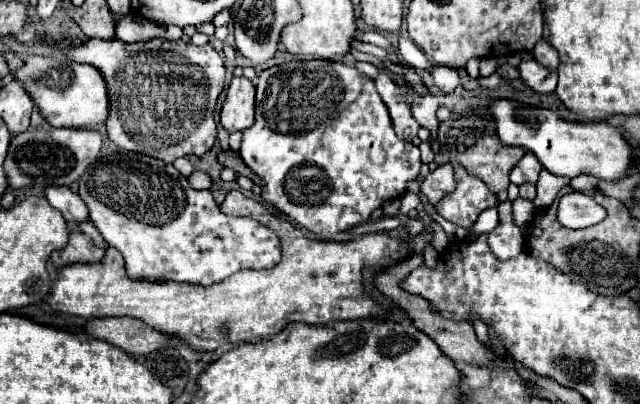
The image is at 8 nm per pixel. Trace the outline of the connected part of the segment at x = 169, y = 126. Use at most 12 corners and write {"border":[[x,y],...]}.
{"border":[[87,40],[109,140],[167,164],[217,138],[211,44]]}

